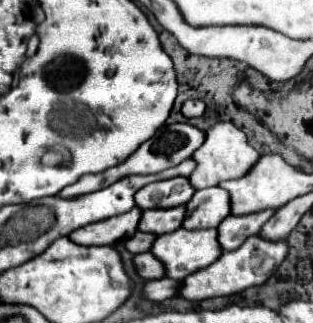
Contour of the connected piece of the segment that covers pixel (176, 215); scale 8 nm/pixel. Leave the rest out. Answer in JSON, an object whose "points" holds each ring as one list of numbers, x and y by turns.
{"points":[[185,207,149,209,149,211,143,211,139,229,153,235,163,235,179,229,183,225,183,219,185,219]]}

